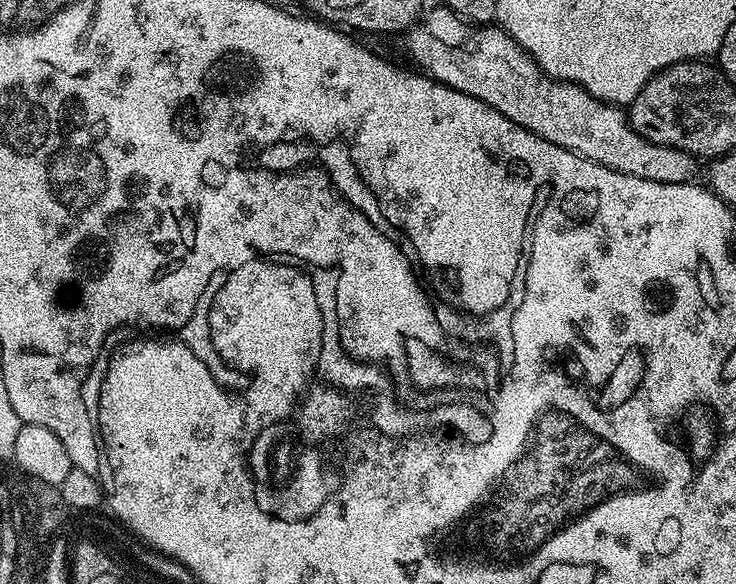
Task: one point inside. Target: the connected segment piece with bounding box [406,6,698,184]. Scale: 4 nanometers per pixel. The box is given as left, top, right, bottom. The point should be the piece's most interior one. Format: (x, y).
(483, 61)

